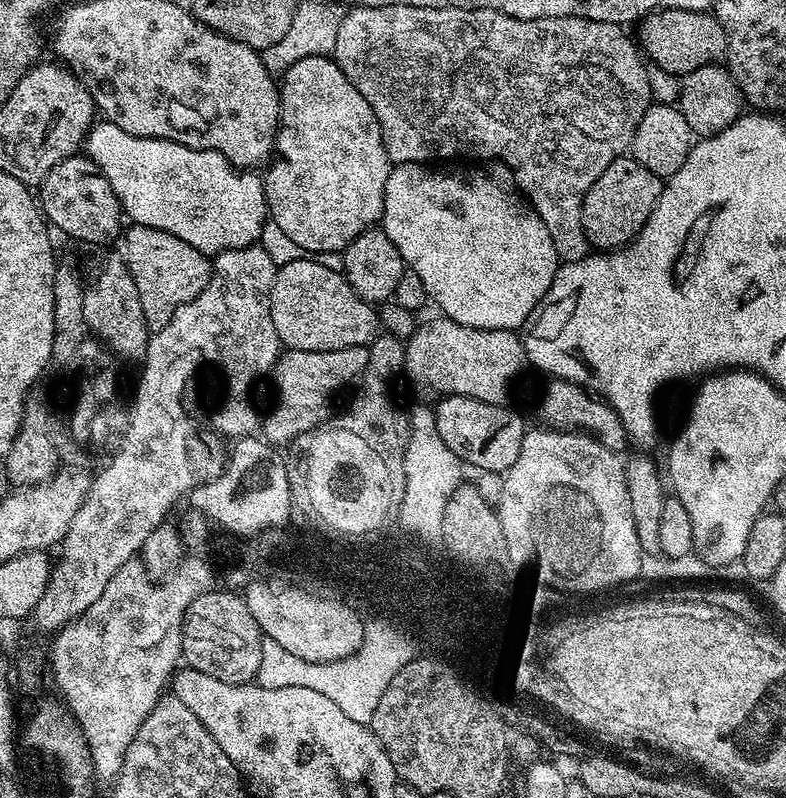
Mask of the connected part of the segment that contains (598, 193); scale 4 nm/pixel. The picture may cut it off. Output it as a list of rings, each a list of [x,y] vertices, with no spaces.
[[[630,154],[610,162],[598,182],[590,186],[582,206],[582,222],[589,245],[596,250],[615,250],[631,244],[660,201],[661,187],[661,177],[650,174],[650,170]]]

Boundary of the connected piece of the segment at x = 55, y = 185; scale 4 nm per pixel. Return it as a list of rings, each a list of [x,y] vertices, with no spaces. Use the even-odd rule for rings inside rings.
[[[87,155],[68,156],[62,162],[54,165],[50,170],[50,174],[46,174],[38,185],[38,203],[40,211],[44,214],[45,221],[55,231],[57,228],[58,231],[65,232],[66,235],[73,236],[76,240],[85,240],[88,244],[96,242],[108,244],[111,240],[119,241],[121,239],[122,227],[120,228],[120,220],[122,221],[122,209],[118,198],[114,194],[110,182],[106,182],[100,167],[92,160],[89,160]]]

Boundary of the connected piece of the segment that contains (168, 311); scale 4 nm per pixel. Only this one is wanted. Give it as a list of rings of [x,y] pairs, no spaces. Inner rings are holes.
[[[132,224],[123,233],[122,255],[124,265],[134,278],[134,286],[138,286],[138,298],[142,298],[142,310],[146,314],[149,325],[159,326],[170,322],[170,318],[184,304],[188,304],[207,286],[212,277],[212,260],[203,252],[194,250],[190,242],[182,242],[182,238],[174,238],[166,230],[154,230],[150,226]]]

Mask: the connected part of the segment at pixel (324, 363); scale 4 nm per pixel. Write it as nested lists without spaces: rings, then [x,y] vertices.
[[[346,346],[342,350],[287,349],[276,361],[276,405],[265,420],[263,417],[263,439],[273,446],[281,446],[291,440],[299,441],[321,427],[332,412],[336,395],[364,373],[367,361],[368,350],[365,346]]]

